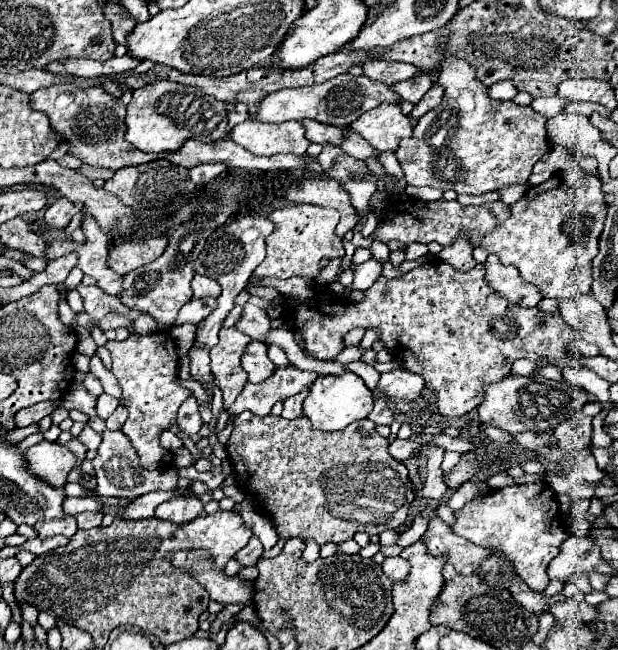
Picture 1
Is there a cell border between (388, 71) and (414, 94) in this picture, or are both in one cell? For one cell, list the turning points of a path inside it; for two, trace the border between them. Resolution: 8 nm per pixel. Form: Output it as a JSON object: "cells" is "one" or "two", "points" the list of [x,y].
{"cells":"two","points":[[392,87],[394,86],[394,84],[396,84],[396,82],[408,81],[412,78],[420,77],[420,74],[422,72]]}

